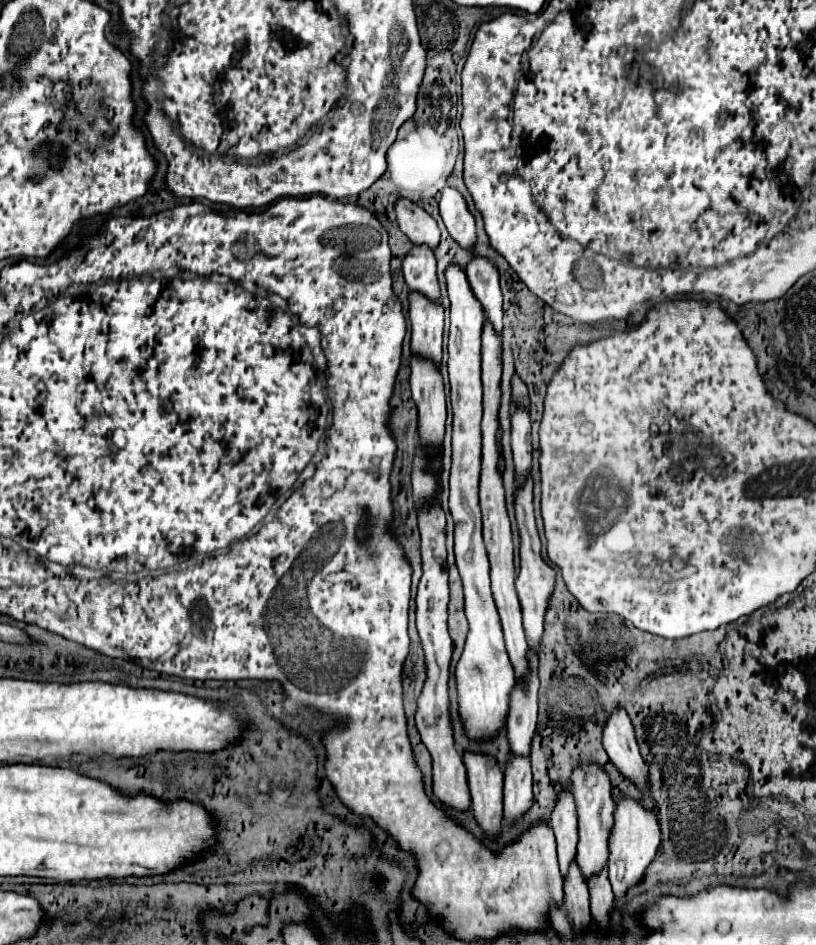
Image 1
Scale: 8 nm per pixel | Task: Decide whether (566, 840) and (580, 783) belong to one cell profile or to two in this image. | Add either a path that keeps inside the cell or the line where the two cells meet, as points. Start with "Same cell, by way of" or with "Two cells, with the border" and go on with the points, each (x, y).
Two cells, with the border (569, 788), (572, 792), (575, 801), (579, 835), (578, 848), (575, 859)

